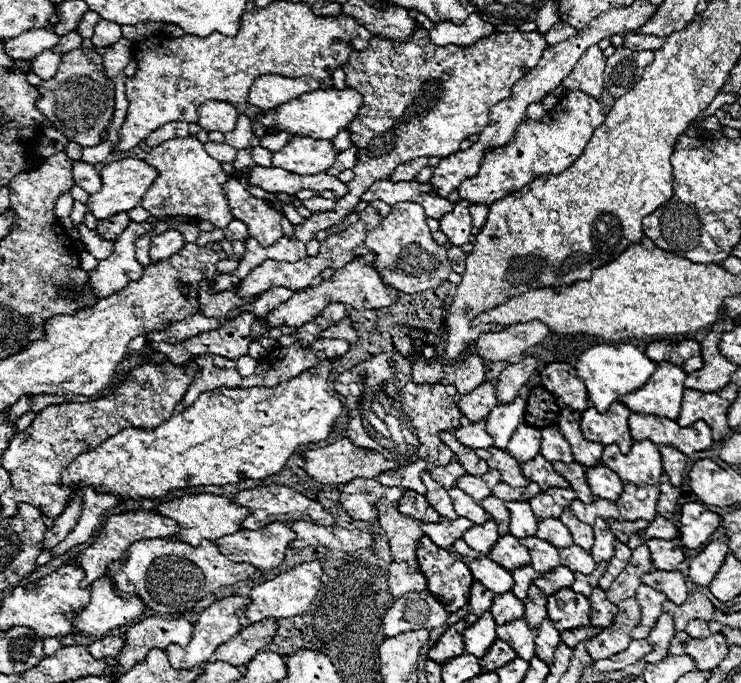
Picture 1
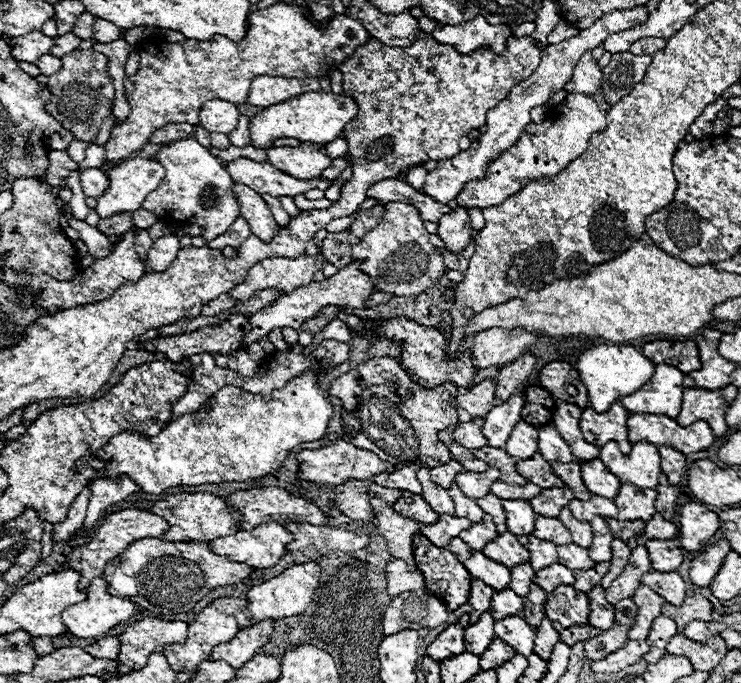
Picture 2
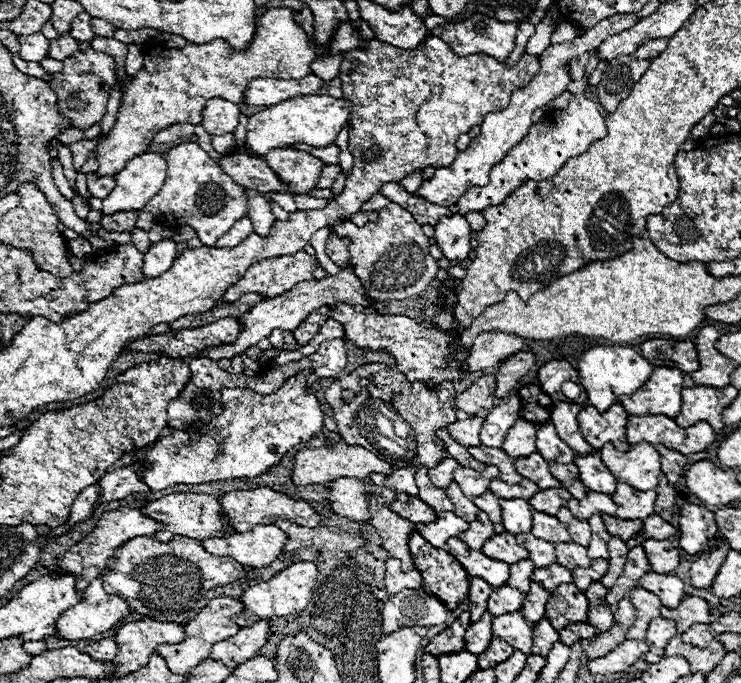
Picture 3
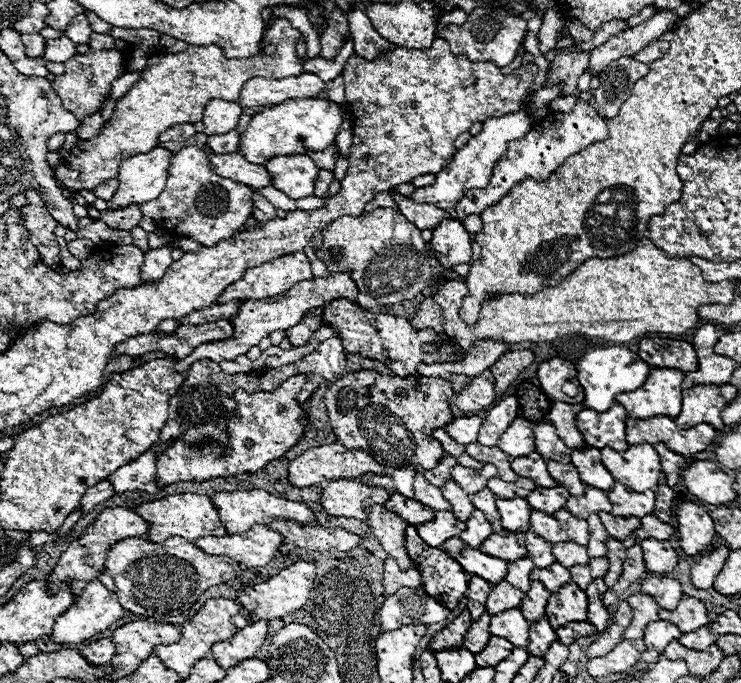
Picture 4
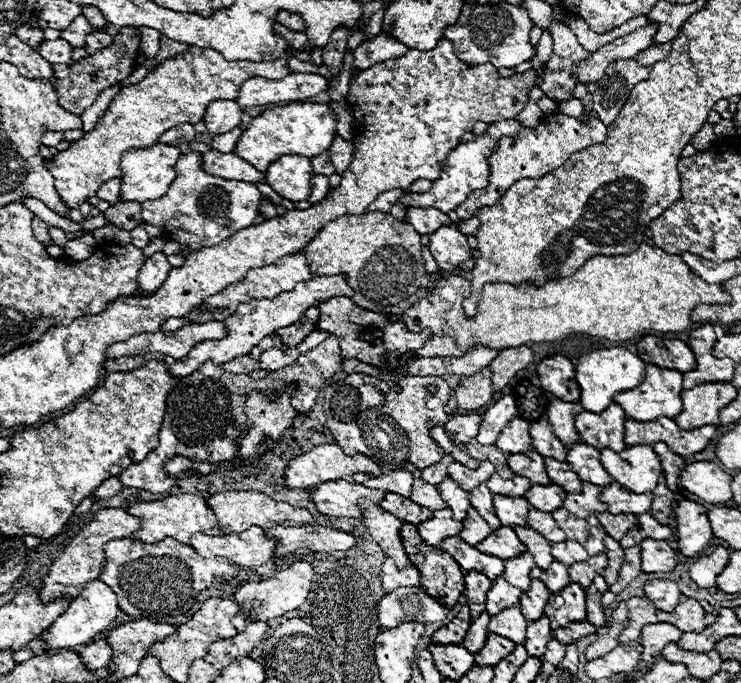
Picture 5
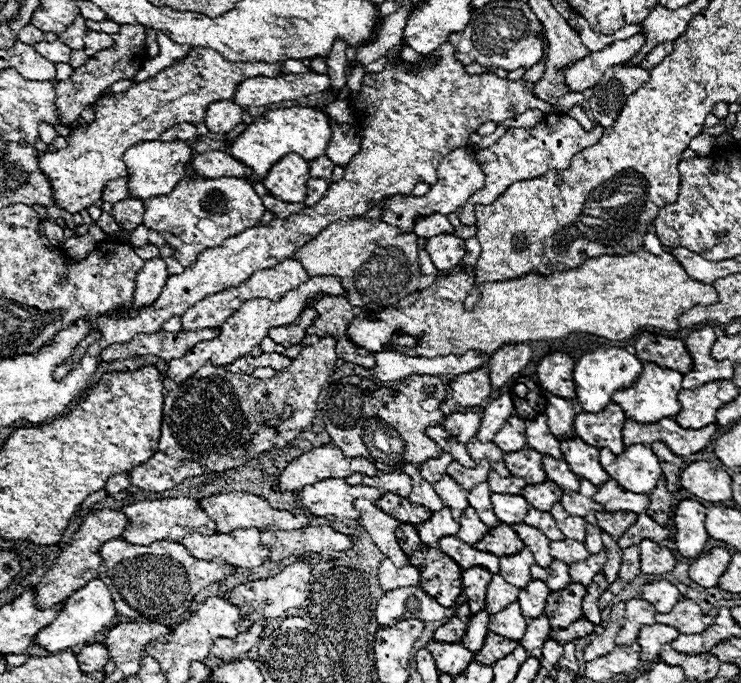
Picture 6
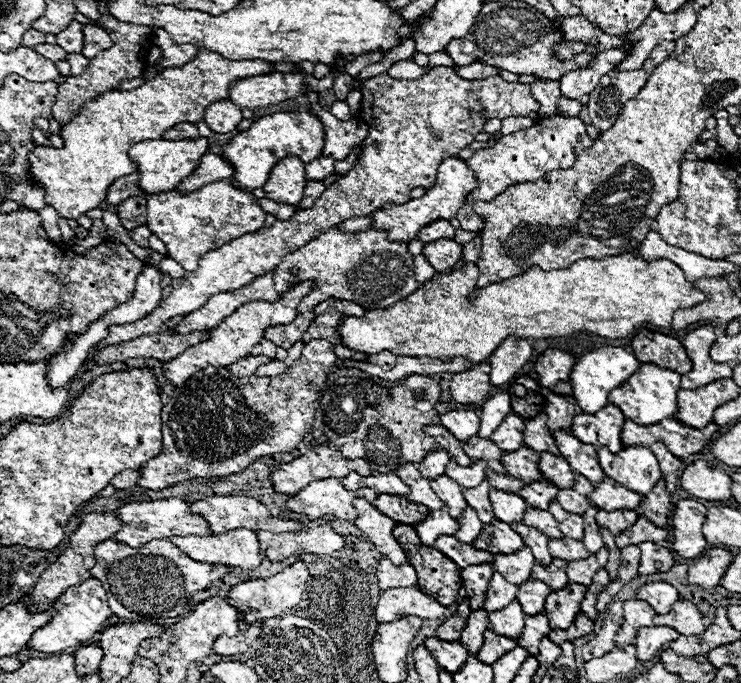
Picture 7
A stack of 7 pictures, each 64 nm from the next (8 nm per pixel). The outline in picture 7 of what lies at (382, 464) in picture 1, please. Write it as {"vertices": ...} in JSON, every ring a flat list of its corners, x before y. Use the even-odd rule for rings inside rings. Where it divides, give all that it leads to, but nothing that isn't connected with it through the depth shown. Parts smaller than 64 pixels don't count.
{"vertices":[[324,444,324,446,316,446,314,450,310,450,308,454,300,456,300,458,294,458,294,460,288,462,288,464,272,466,272,468,270,468,270,480,272,480,274,492,286,494,286,496,294,496,294,494,298,494,302,488,306,488,306,484,310,484,310,482,314,482,314,480,324,480,326,476,336,476,336,478,340,480,340,478,346,478,350,472,358,472,360,476,372,476,372,468,370,468,370,464,368,464,366,460,362,460,362,458,346,460,334,446]]}

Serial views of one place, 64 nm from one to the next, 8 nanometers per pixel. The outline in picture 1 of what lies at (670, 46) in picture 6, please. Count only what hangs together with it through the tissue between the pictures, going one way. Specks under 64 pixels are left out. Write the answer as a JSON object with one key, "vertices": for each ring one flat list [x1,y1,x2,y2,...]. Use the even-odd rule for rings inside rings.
{"vertices":[[630,36,626,38,626,48,634,50,634,52,642,52,642,50,658,50,662,48,664,40,658,36]]}

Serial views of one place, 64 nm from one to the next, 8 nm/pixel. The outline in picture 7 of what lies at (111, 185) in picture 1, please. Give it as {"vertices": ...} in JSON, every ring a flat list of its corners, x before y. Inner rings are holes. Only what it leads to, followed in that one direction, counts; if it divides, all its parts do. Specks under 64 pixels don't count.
{"vertices":[[204,136,196,140,144,140,142,144,134,144,134,148,130,148,130,156,138,162,142,192,158,194,174,190,182,178,190,176,198,168,200,158,210,152,208,148,210,146]]}

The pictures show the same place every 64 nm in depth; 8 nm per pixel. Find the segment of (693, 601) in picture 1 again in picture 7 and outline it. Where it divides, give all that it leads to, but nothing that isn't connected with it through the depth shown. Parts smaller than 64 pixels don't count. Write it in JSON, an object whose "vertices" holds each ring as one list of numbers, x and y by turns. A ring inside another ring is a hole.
{"vertices":[[678,600,674,604,674,608,664,616,656,614,654,626,668,626,684,636,698,636,706,630,706,626,702,624,700,610,694,604,690,604,688,600]]}

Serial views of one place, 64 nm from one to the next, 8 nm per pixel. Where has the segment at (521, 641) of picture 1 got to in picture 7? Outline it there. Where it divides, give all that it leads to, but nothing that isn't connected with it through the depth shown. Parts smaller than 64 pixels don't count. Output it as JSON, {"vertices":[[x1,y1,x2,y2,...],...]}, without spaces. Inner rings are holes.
{"vertices":[[514,600,508,606,504,606,502,610,490,612,488,630,498,632,500,636,514,636,514,640,516,640,524,628,524,616,526,614,522,612,522,606]]}

